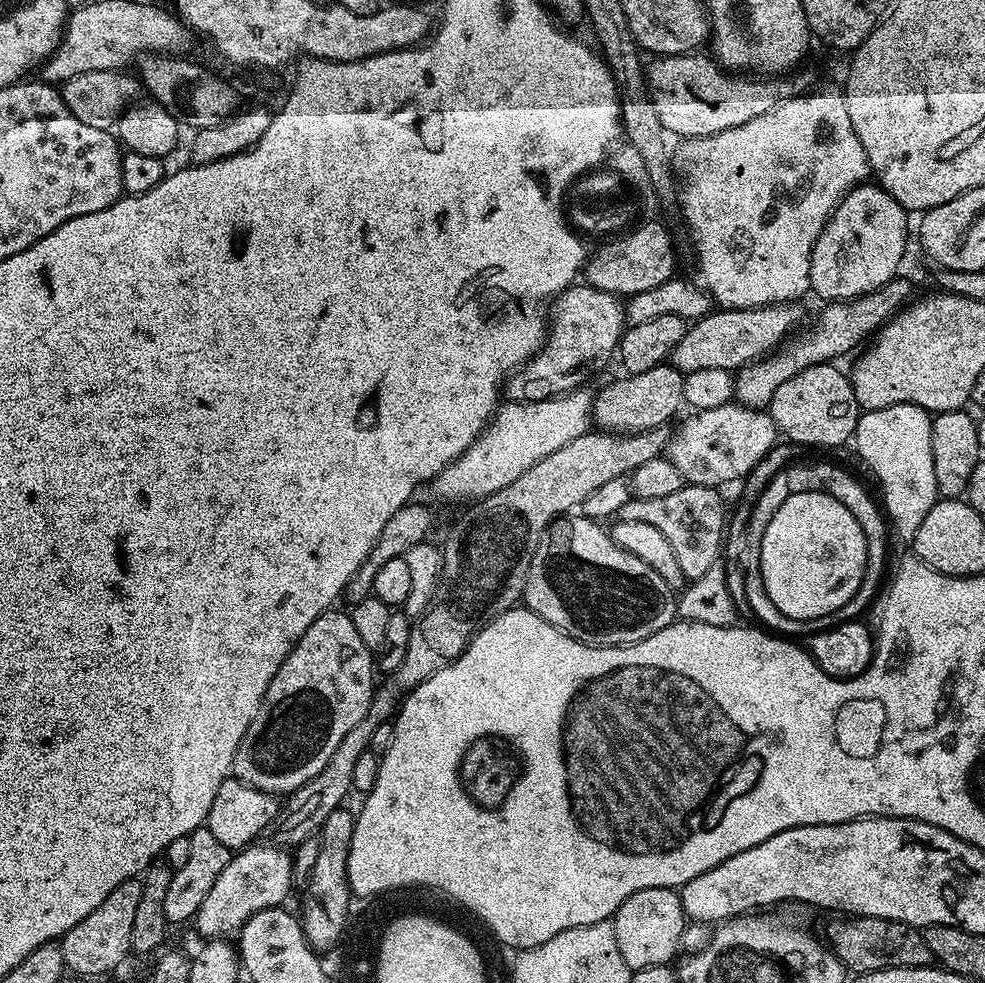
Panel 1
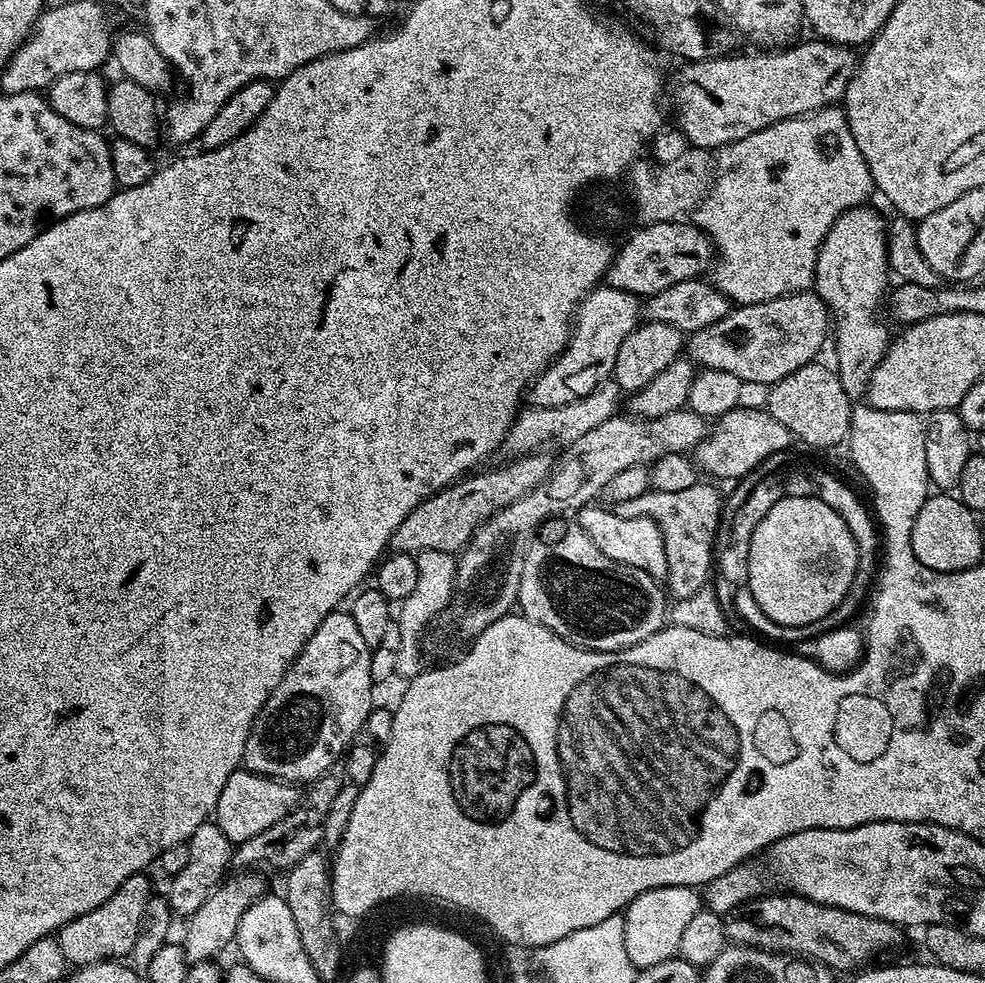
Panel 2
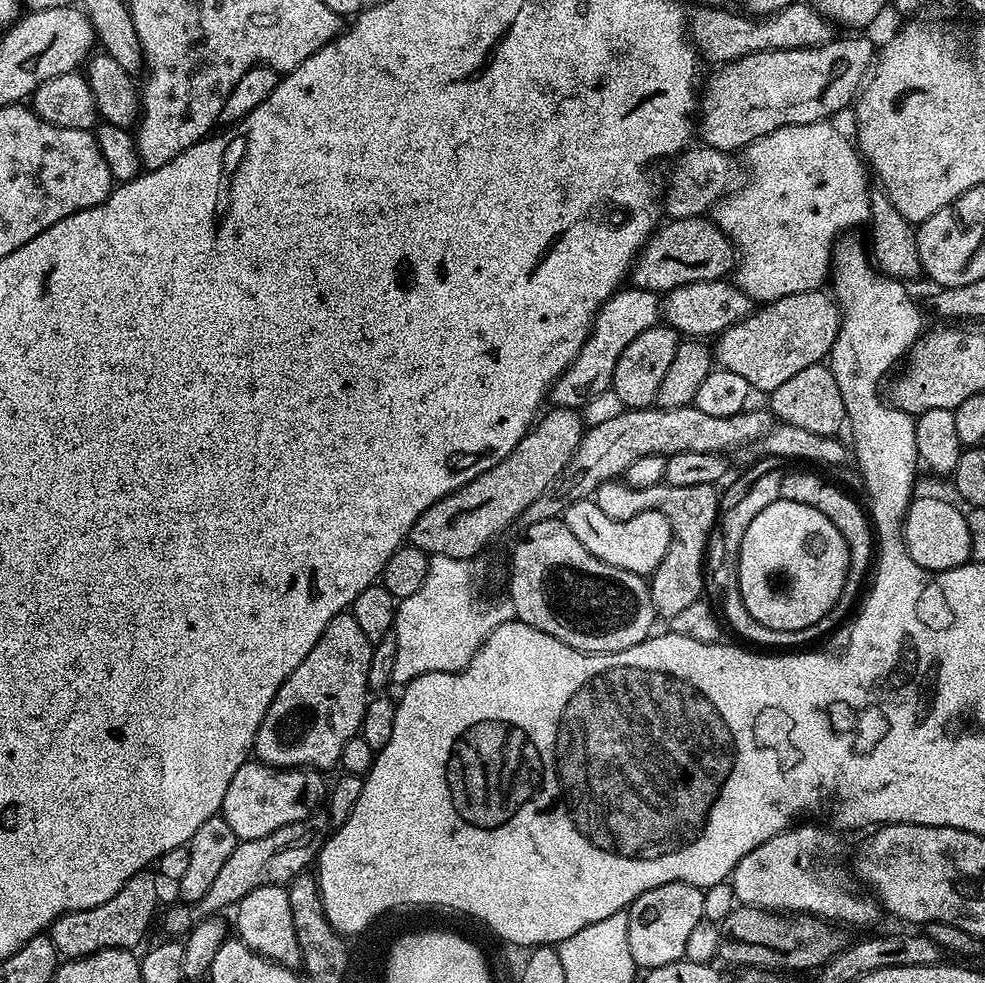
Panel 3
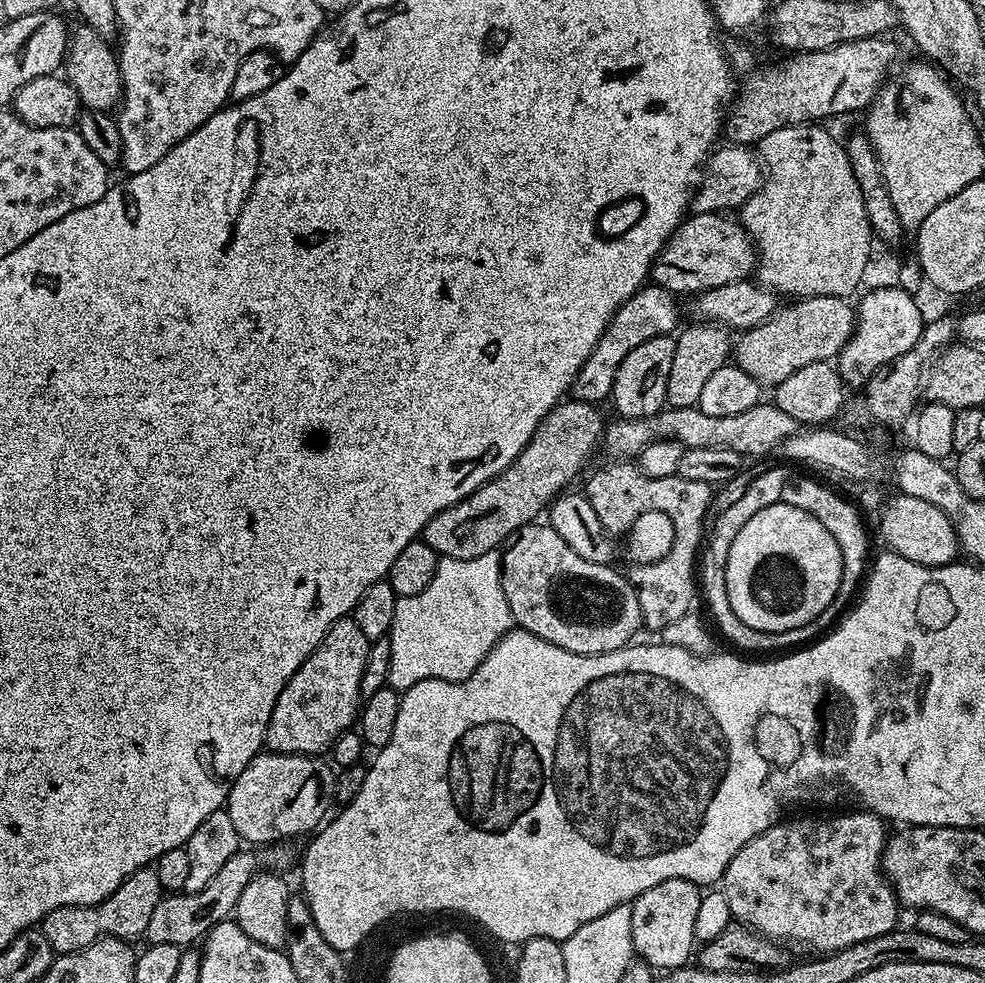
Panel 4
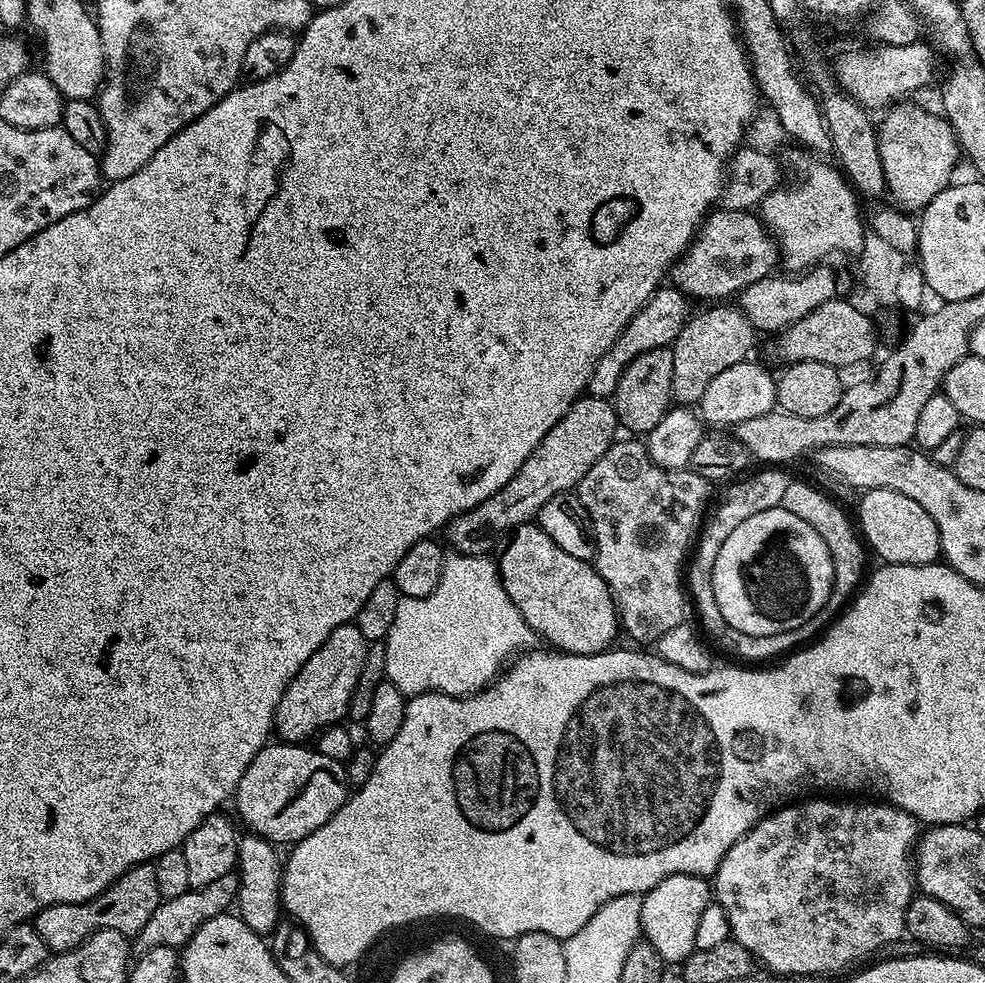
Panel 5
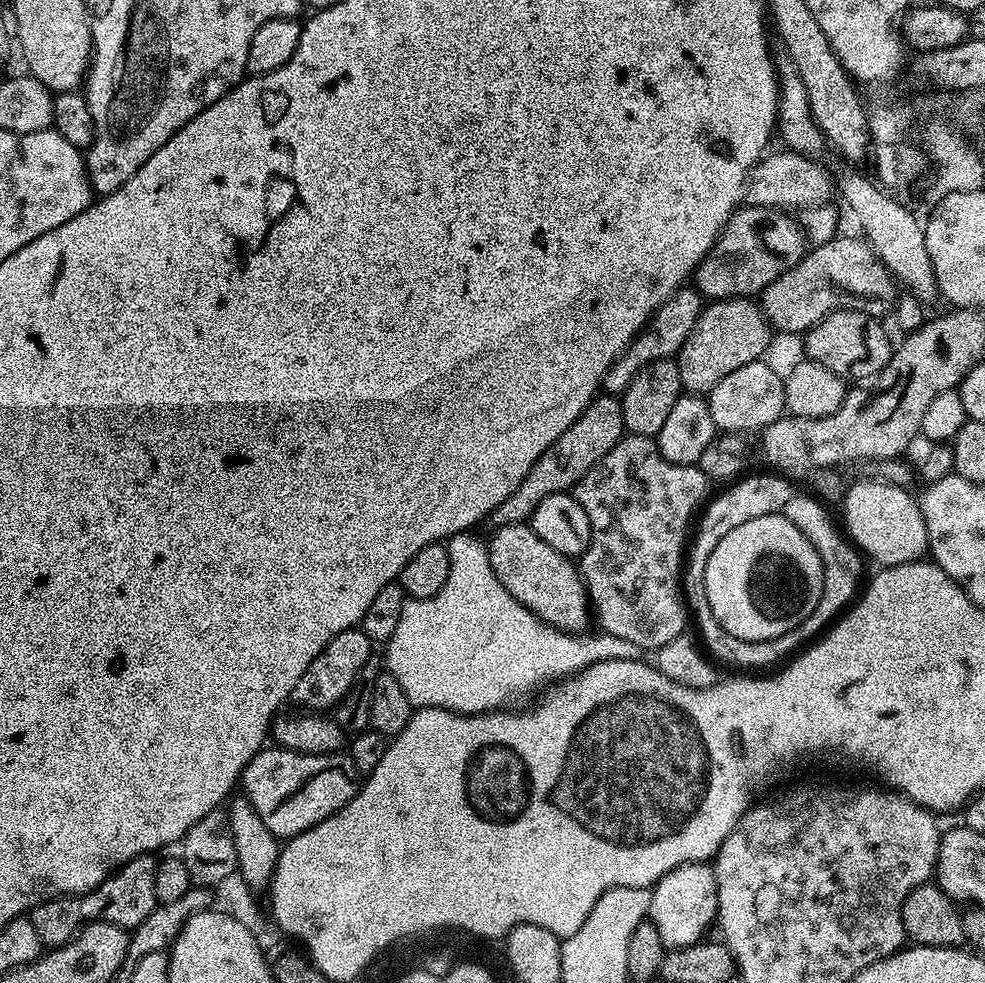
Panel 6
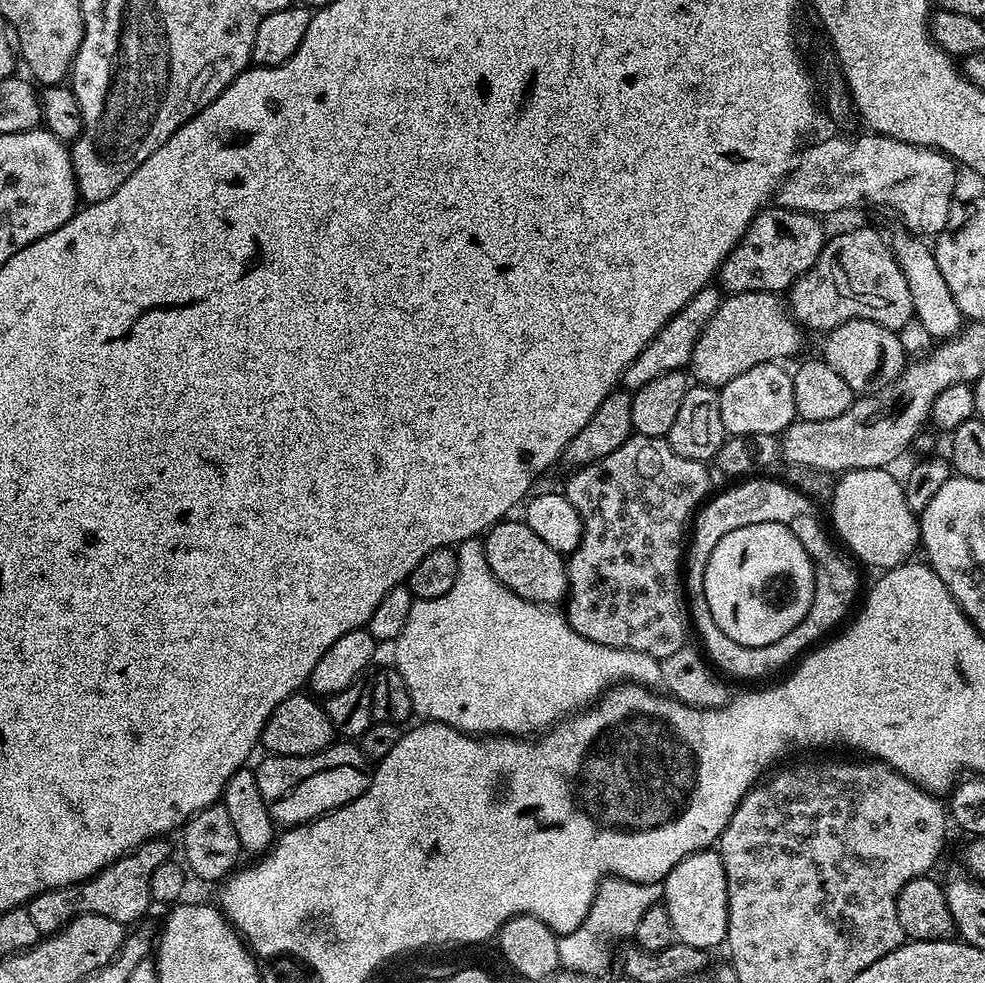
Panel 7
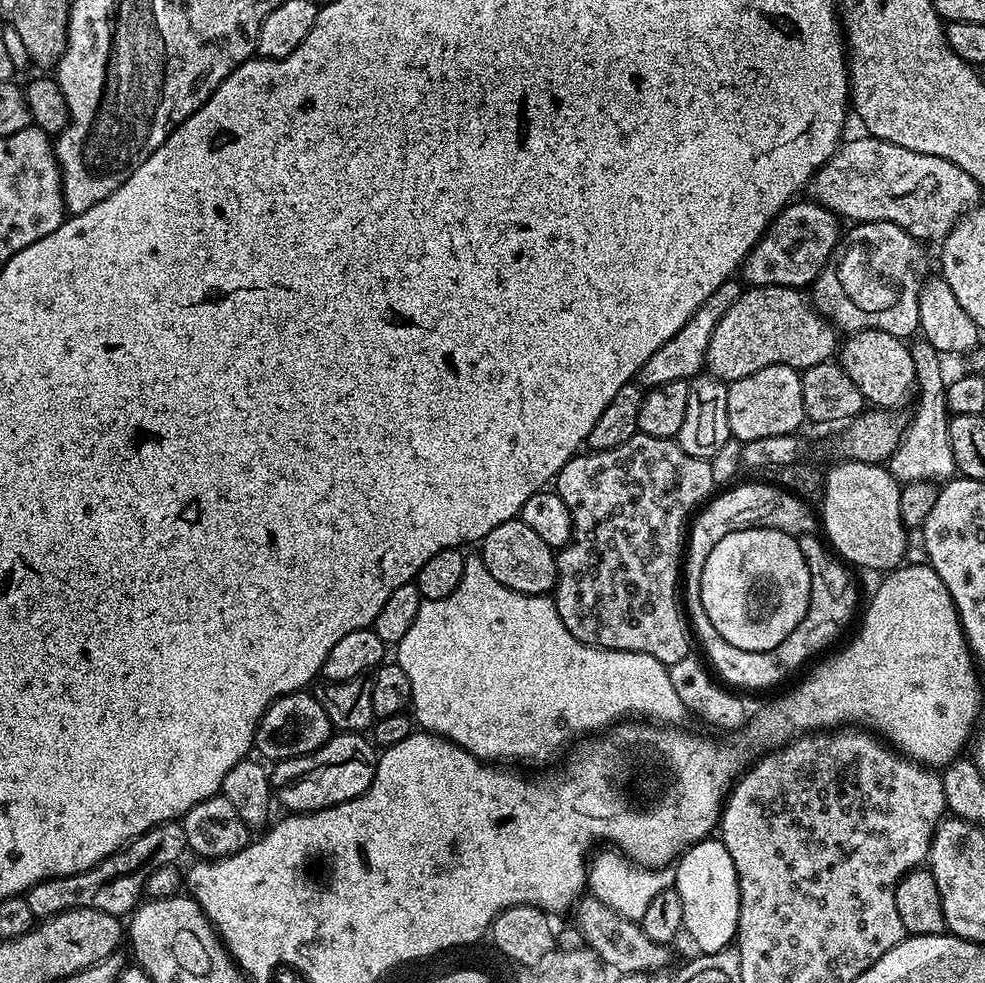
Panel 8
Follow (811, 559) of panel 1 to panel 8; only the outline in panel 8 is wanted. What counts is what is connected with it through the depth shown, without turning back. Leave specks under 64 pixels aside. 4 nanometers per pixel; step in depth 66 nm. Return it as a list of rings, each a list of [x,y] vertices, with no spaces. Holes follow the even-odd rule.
[[[753,527],[727,534],[718,546],[714,546],[714,550],[710,550],[706,566],[702,566],[702,606],[706,606],[706,618],[710,618],[710,622],[714,622],[714,630],[718,630],[730,646],[738,646],[738,650],[774,650],[774,646],[778,646],[778,642],[782,642],[782,638],[802,622],[809,602],[810,570],[806,566],[806,558],[802,558],[800,541],[795,535],[782,530]]]

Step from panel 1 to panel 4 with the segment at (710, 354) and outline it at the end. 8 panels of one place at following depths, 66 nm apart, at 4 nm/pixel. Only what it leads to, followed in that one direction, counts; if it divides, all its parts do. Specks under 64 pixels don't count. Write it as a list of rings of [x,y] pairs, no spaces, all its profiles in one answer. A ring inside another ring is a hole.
[[[805,296],[785,303],[788,304],[785,308],[784,305],[777,307],[769,320],[739,333],[734,344],[736,367],[746,370],[746,374],[750,374],[750,378],[757,380],[761,386],[775,386],[786,382],[786,378],[790,378],[794,370],[810,366],[810,362],[835,361],[856,328],[856,313],[853,305],[850,306],[848,303],[849,301],[842,296]]]

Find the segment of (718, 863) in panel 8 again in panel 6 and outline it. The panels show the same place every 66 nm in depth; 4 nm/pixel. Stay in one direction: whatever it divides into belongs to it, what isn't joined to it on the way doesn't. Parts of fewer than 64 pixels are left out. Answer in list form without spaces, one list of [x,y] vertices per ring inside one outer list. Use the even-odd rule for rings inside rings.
[[[711,863],[683,864],[670,870],[651,889],[650,910],[647,919],[658,926],[662,934],[665,949],[685,948],[701,943],[705,939],[704,931],[713,927],[718,910],[718,886],[716,870]]]

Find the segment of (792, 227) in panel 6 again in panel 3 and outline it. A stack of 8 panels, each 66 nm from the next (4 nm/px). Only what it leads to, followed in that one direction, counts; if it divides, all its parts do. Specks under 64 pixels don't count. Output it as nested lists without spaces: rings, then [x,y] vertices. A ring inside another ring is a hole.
[[[691,216],[681,220],[669,219],[667,223],[657,227],[648,237],[632,265],[630,280],[635,287],[663,294],[690,282],[723,280],[735,269],[736,248],[731,238],[716,225],[715,219]]]

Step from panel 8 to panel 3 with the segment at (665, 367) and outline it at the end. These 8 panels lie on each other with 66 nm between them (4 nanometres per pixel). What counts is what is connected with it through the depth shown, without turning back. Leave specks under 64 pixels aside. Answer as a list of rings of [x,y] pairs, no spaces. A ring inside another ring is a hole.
[[[635,286],[621,287],[596,313],[596,322],[588,340],[582,346],[578,358],[556,379],[550,393],[551,403],[558,408],[579,409],[598,398],[607,388],[611,388],[614,366],[622,358],[622,350],[638,338],[644,330],[657,327],[662,320],[662,300],[657,293]]]

